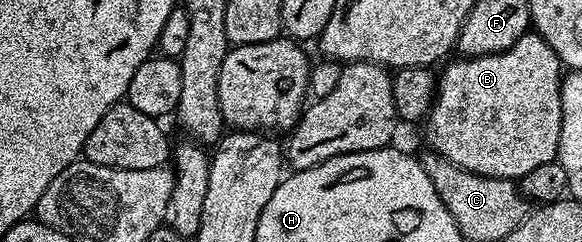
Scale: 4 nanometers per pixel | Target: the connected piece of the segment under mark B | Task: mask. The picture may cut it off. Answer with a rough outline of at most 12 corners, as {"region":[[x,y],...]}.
{"region":[[538,33],[444,64],[436,154],[521,180],[554,162],[563,64]]}

